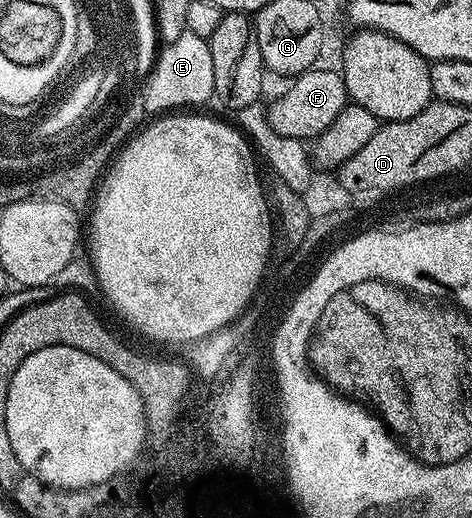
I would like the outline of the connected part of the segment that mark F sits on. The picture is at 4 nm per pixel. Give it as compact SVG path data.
M313 67L297 75L286 94L278 97L267 107L271 127L282 137L294 138L306 142L317 139L334 122L336 116L349 103L347 86L339 71Z

